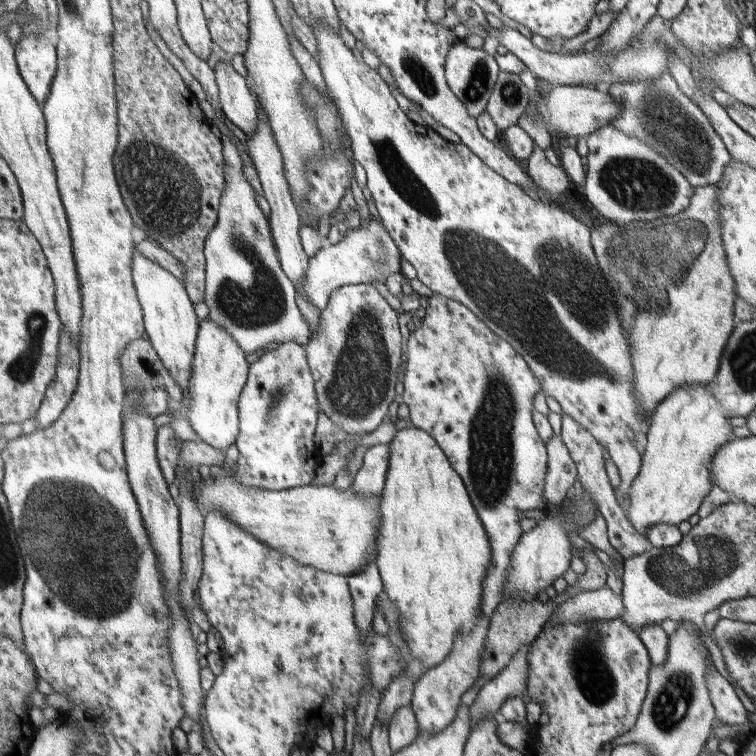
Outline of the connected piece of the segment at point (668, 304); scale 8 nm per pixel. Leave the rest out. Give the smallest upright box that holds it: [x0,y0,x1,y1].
[590,185,737,419]

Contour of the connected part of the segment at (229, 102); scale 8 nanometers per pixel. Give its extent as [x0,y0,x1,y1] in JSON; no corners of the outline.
[214,62,258,136]

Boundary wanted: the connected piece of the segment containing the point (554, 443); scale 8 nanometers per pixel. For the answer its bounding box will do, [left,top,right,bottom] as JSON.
[543,435,577,508]

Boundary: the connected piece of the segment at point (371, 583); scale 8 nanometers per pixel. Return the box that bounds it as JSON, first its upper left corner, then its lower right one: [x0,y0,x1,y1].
[349,560,383,636]

